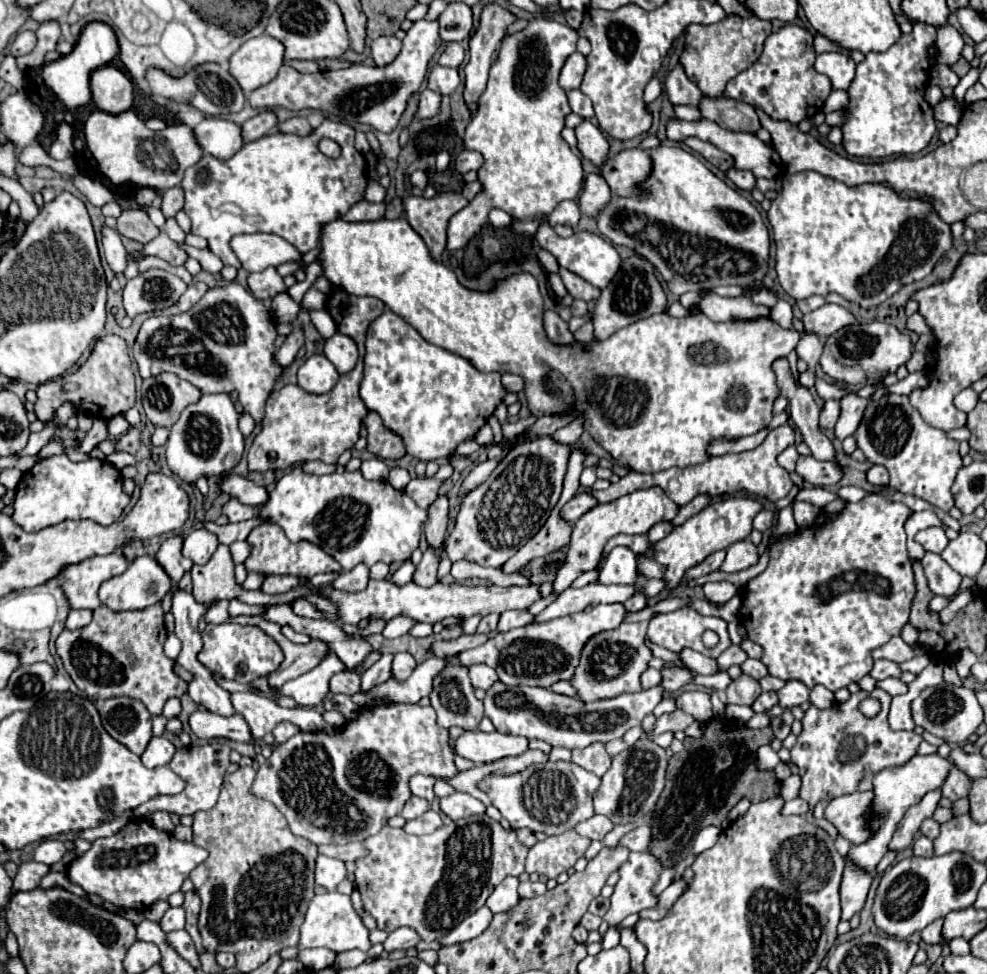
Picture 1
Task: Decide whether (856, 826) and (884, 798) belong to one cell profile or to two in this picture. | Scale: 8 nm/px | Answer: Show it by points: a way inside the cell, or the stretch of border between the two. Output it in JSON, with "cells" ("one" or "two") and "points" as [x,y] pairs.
{"cells":"two","points":[[851,844],[862,844],[871,836],[871,831],[868,831],[867,821],[863,818],[863,814],[867,812],[873,801],[873,791]]}

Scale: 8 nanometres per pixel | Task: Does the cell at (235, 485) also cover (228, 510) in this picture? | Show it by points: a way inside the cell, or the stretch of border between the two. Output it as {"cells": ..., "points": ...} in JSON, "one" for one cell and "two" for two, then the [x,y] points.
{"cells":"two","points":[[231,497],[239,500],[241,504],[246,504],[248,507],[253,507],[254,509],[256,509]]}

